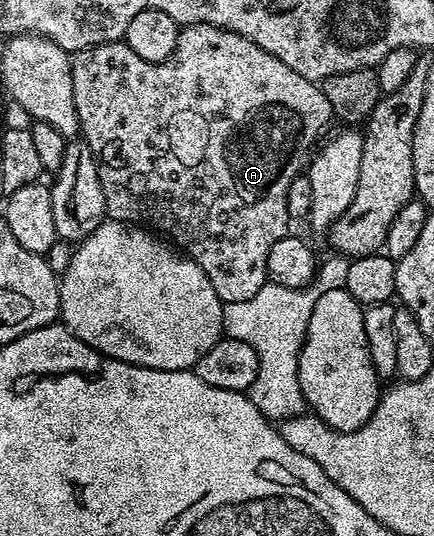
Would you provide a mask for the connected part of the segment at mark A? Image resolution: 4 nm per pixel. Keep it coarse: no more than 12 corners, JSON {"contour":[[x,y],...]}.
{"contour":[[211,24],[71,61],[106,215],[267,284],[322,87]]}

